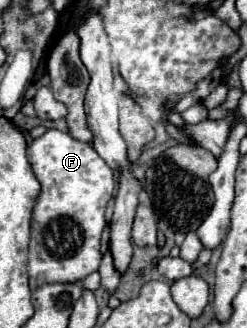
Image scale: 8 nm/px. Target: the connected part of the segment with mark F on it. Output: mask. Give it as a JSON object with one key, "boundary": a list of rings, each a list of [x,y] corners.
{"boundary":[[[47,130],[41,138],[35,138],[27,148],[27,158],[35,178],[41,184],[39,200],[31,218],[31,244],[29,244],[29,280],[33,286],[47,282],[81,282],[87,274],[95,272],[101,264],[99,238],[105,226],[105,206],[115,194],[113,170],[107,162],[85,142],[77,142],[67,132]]]}

